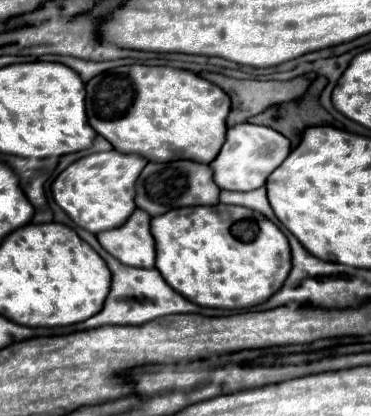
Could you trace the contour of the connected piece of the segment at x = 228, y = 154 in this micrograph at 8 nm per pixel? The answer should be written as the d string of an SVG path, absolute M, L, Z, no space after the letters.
M238 124L234 128L228 128L226 142L220 150L220 154L212 160L214 170L214 182L222 190L254 190L264 186L266 178L286 160L290 154L290 140L282 136L280 132L266 128L266 126L254 126L254 124Z

